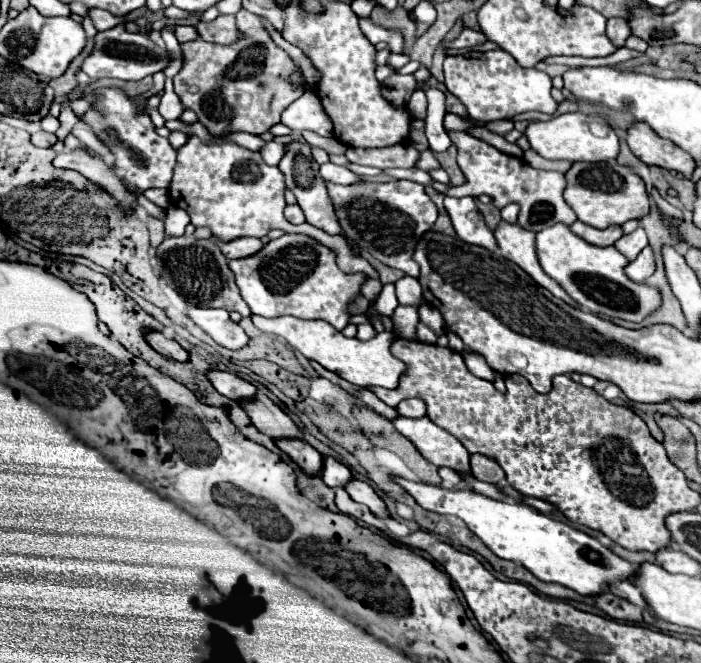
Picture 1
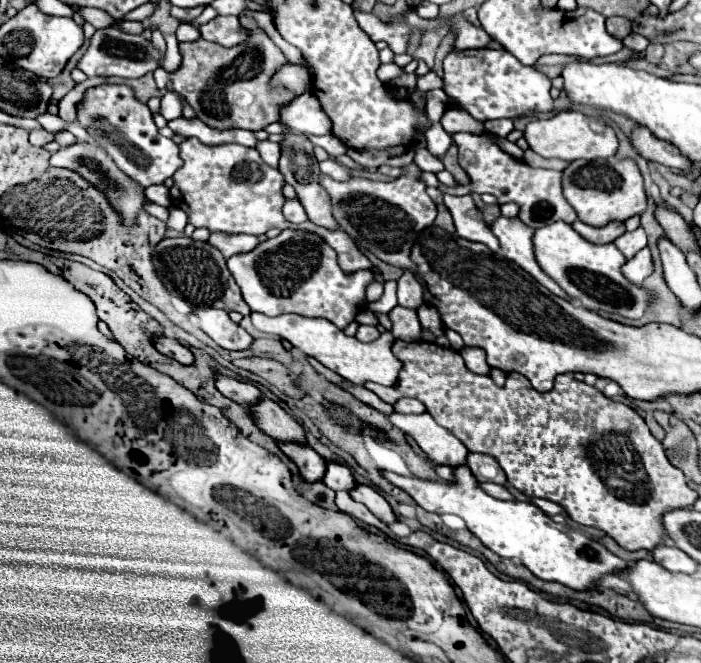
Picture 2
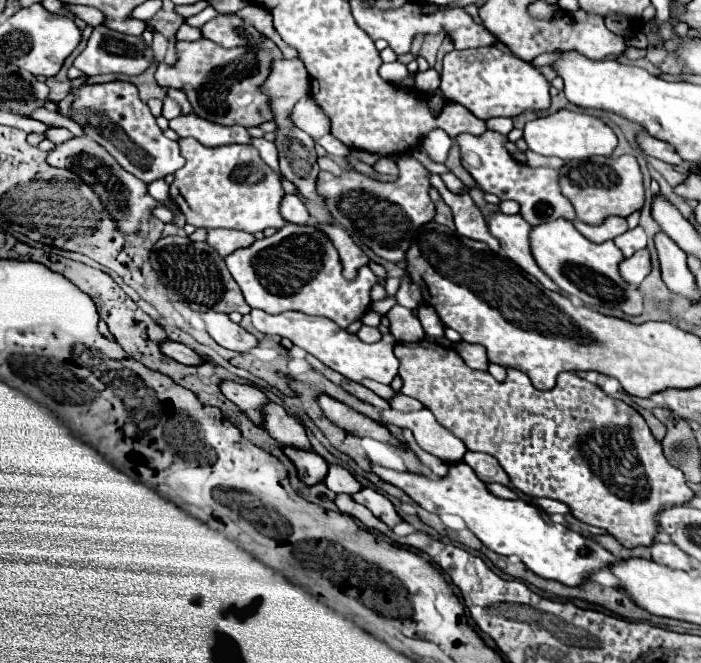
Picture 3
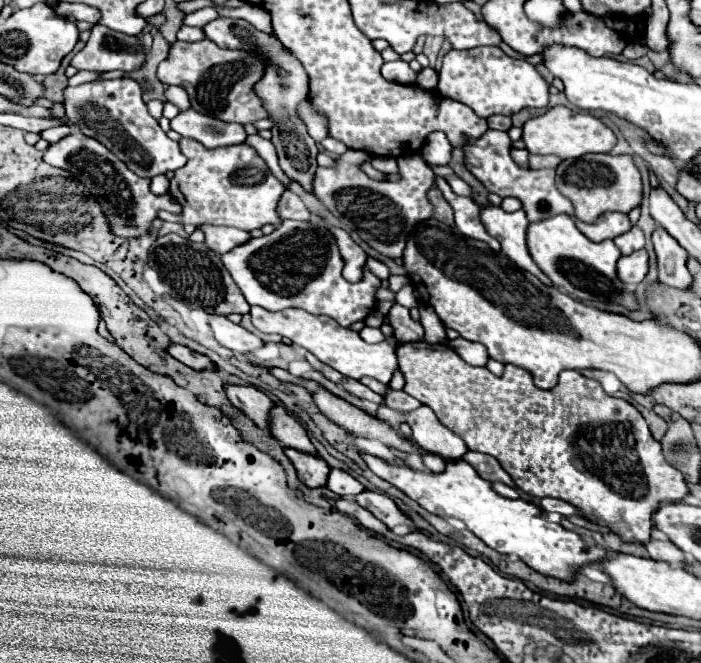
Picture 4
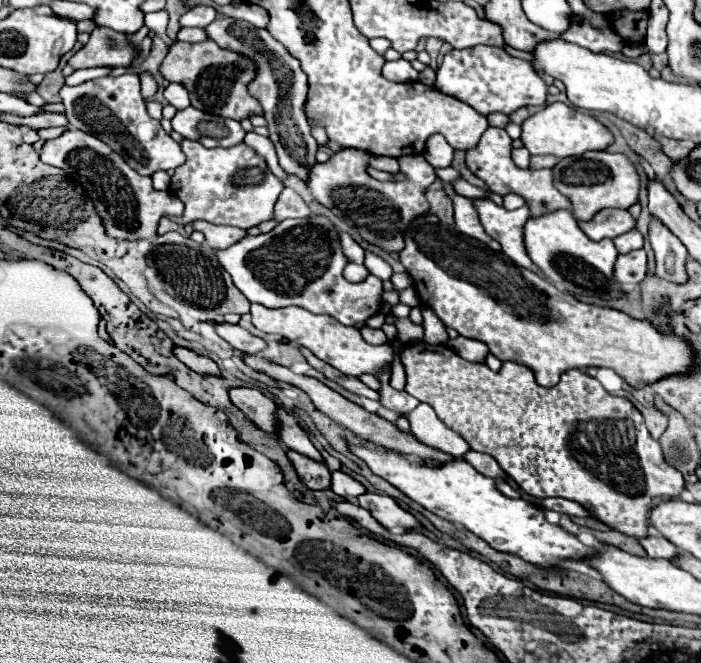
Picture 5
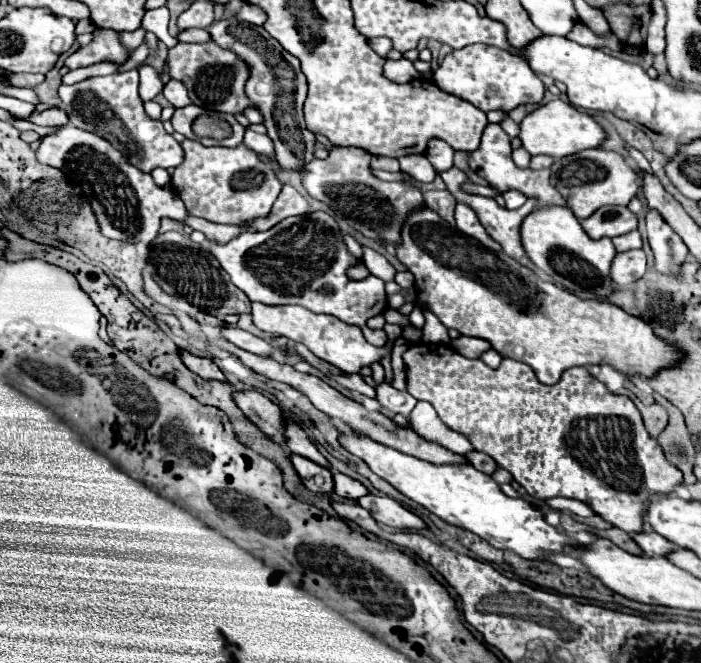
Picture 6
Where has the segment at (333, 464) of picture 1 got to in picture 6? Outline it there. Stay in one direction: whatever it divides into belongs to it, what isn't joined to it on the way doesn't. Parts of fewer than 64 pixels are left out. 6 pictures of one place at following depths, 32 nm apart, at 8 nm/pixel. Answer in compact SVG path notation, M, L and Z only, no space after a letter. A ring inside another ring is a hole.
M340 472L334 474L334 492L342 498L348 498L348 500L358 500L360 496L368 494L364 484L360 484L358 480L354 480L346 474L340 474Z

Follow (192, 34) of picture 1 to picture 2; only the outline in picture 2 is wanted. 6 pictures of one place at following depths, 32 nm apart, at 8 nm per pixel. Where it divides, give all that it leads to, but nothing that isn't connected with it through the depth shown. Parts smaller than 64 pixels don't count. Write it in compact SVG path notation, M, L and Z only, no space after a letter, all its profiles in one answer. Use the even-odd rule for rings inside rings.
M184 22L184 24L180 24L180 28L176 30L176 38L178 38L180 42L184 42L184 40L198 40L198 38L200 38L200 32L198 32L196 26Z

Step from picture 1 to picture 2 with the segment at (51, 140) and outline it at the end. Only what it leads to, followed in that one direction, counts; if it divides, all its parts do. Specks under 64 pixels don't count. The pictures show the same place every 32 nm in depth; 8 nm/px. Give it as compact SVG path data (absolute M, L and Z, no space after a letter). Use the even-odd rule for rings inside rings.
M45 130L34 131L29 134L29 142L37 147L42 147L52 141L54 141L53 134Z

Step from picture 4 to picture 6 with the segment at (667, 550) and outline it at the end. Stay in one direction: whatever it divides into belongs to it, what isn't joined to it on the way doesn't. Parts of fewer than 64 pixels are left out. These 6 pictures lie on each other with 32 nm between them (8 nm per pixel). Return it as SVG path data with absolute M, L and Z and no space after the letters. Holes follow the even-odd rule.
M642 530L642 532L632 532L630 536L632 536L632 540L642 548L642 552L644 552L646 556L666 556L668 552L672 552L672 550L676 548L670 540L662 538L662 536L656 534L656 532L646 532L646 530Z

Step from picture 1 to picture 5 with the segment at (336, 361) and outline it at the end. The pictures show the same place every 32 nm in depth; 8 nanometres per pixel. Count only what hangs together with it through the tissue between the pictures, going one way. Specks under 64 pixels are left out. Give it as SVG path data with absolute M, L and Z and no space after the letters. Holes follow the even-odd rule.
M252 304L252 324L268 334L278 334L282 338L288 338L292 342L302 342L314 356L328 362L330 366L338 368L346 376L362 376L362 374L374 374L376 370L382 370L380 382L388 382L388 370L386 364L392 362L392 346L372 346L368 344L360 330L354 326L344 326L336 322L332 316L318 316L304 308L288 306L288 308L264 308L262 304Z

